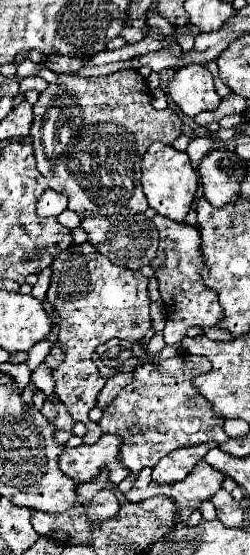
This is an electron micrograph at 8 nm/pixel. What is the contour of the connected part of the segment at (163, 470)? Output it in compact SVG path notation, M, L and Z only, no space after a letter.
M212 441L196 447L182 447L178 451L170 451L170 455L162 457L158 465L152 469L152 479L156 483L176 483L184 479L210 447L218 447L218 443Z

